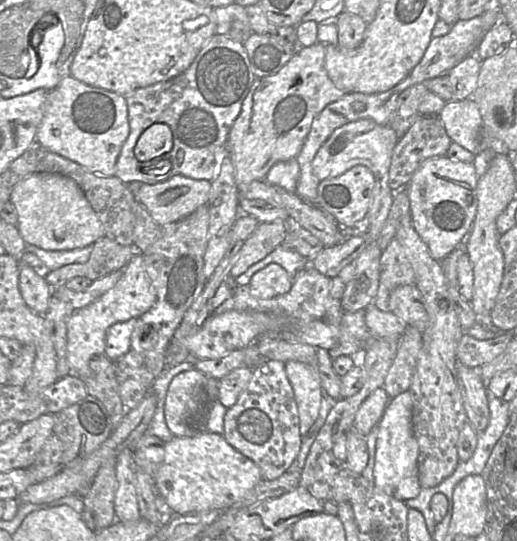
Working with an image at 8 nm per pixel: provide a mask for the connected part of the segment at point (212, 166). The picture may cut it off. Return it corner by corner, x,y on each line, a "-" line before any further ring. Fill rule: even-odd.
215,33
183,73
165,82
139,88
125,97
128,110
129,134
116,161
115,176
126,185
132,182
155,185
175,175
211,182
215,178
220,164
227,156
227,138
230,128
238,117
242,103
255,79
256,77
243,42
-
155,123
163,123
169,126
173,136
172,149
162,157
141,163
134,156
134,147
139,136
-
163,160
168,160
171,163
170,170
165,174
154,177
154,179
145,179
144,170
159,164

